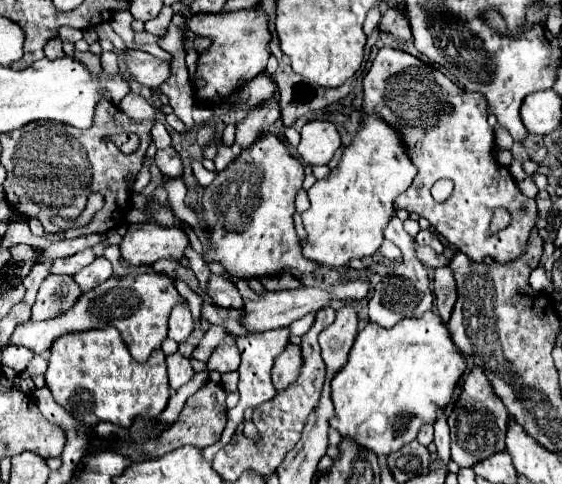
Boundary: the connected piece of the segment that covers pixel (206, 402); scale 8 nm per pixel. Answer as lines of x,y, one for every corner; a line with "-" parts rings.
207,381
193,397
189,397
185,401
185,407
183,411
179,413
179,419
177,423
173,423
167,431
163,431
157,439
149,439
143,445
133,445
119,443
116,448
122,455
129,457
133,462
139,462
145,459
153,459
173,451
173,449
179,449
183,445
193,445
193,447
209,447
213,443
217,443
221,439
221,433
225,429
225,413
227,413
227,407
225,407
225,397
227,393
223,391
221,385
213,383
213,381

